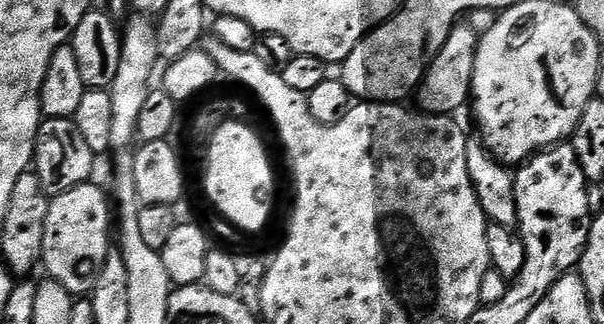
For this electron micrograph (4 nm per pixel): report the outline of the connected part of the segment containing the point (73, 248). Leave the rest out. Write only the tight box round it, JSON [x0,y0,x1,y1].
[41,180,113,296]

